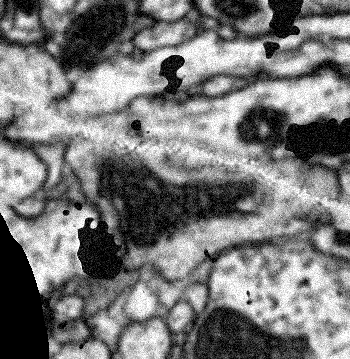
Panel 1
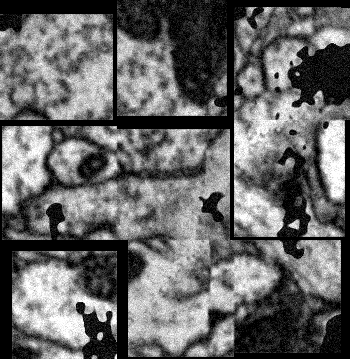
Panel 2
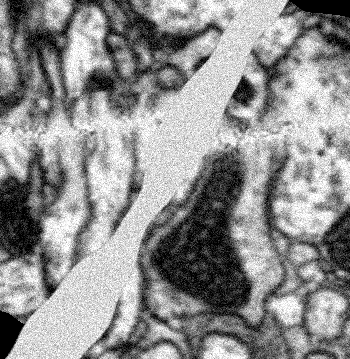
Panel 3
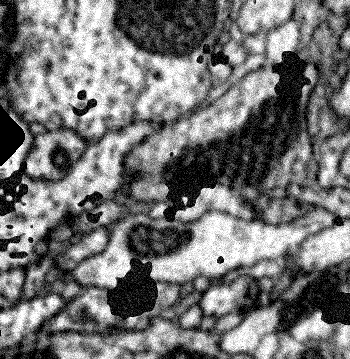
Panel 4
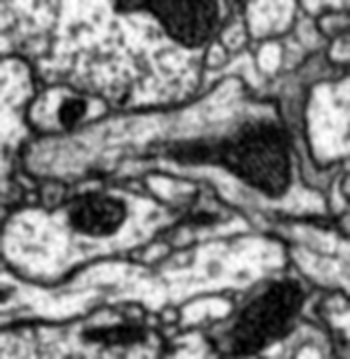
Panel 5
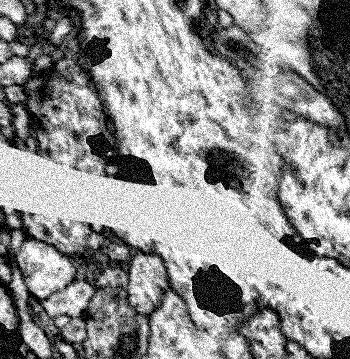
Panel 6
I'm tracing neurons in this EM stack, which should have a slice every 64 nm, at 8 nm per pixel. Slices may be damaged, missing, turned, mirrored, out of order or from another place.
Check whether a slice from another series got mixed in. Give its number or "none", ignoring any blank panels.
6

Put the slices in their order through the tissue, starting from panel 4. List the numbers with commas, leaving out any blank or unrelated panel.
4, 3, 1, 5, 2

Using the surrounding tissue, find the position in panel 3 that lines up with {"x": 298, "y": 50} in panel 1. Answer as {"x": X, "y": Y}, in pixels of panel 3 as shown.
{"x": 37, "y": 22}

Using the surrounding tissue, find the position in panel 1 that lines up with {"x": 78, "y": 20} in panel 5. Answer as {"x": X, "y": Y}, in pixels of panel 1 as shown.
{"x": 337, "y": 329}

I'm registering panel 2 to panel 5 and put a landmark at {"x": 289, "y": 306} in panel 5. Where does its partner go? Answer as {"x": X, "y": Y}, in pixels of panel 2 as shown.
{"x": 293, "y": 327}

